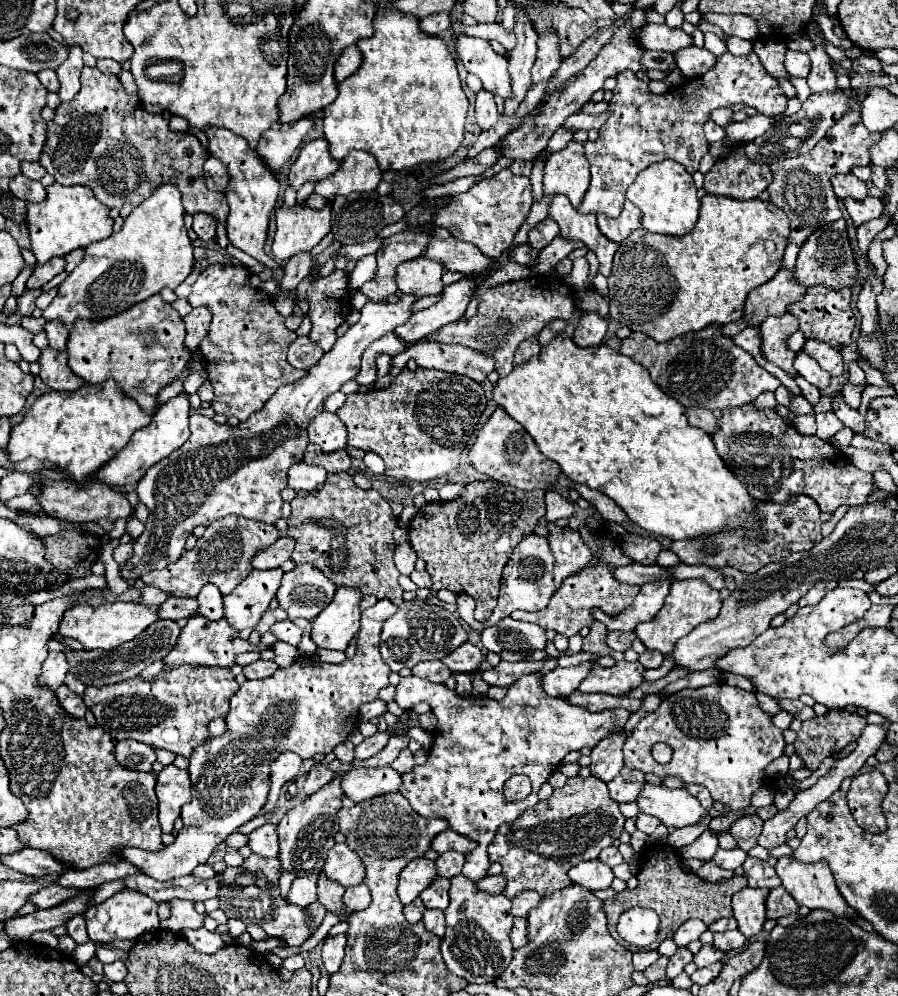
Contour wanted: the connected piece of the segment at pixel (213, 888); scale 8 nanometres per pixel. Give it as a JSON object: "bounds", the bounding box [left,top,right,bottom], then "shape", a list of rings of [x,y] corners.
{"bounds":[125,874,219,902],"shape":[[[141,874],[141,876],[125,878],[125,888],[143,892],[157,902],[173,900],[173,898],[181,898],[181,900],[189,900],[189,902],[203,902],[207,898],[217,896],[219,878],[201,880],[195,876],[181,876],[181,878],[159,882],[159,880],[153,880],[153,878]]]}

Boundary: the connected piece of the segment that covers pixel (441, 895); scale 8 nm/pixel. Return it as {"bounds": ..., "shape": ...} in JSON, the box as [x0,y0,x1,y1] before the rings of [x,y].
{"bounds":[421,878,451,910],"shape":[[[437,878],[429,888],[425,888],[421,892],[421,900],[425,904],[425,908],[437,908],[437,910],[445,910],[449,906],[449,888],[451,888],[451,880],[449,878]]]}

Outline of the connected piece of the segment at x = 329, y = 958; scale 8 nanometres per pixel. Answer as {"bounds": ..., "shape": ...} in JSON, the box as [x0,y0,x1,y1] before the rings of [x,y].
{"bounds":[323,934,347,974],"shape":[[[339,934],[339,936],[333,936],[333,938],[325,938],[325,944],[323,944],[323,966],[325,966],[325,970],[329,974],[335,974],[337,968],[341,966],[345,944],[347,944],[345,934]]]}

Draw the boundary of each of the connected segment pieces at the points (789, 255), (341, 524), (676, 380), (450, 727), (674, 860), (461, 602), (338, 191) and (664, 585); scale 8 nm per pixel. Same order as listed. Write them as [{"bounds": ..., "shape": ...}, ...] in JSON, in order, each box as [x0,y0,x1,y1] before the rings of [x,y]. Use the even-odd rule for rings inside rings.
[{"bounds":[767,104,881,270],"shape":[[[849,104],[849,110],[843,114],[843,118],[837,120],[833,128],[829,128],[827,136],[823,136],[809,154],[797,156],[793,160],[777,160],[771,164],[773,182],[767,186],[767,192],[771,194],[771,202],[779,206],[789,216],[791,222],[789,244],[783,254],[783,268],[787,270],[795,268],[799,248],[815,230],[841,218],[841,208],[831,188],[831,176],[849,174],[857,164],[859,166],[871,164],[869,150],[873,144],[881,140],[881,132],[869,132],[861,124],[859,110],[861,110],[859,104]]]},{"bounds":[287,472,403,604],"shape":[[[337,472],[337,474],[327,474],[327,480],[323,488],[315,496],[297,496],[291,502],[291,516],[287,520],[289,524],[289,536],[297,540],[295,550],[293,550],[293,560],[297,564],[309,562],[333,584],[337,586],[357,586],[361,588],[363,594],[373,594],[377,598],[389,598],[393,604],[401,604],[403,590],[397,584],[399,572],[393,564],[393,550],[395,550],[395,540],[393,540],[393,530],[397,528],[397,518],[393,516],[389,504],[381,498],[377,490],[363,490],[353,482],[353,476],[349,472]]]},{"bounds":[619,324,777,410],"shape":[[[715,324],[701,332],[677,336],[665,344],[659,344],[645,334],[633,332],[623,340],[619,352],[645,366],[651,374],[651,380],[685,408],[697,406],[707,410],[725,410],[749,404],[761,392],[777,390],[777,378],[763,370],[749,352],[737,348],[731,338],[721,336],[719,326]]]},{"bounds":[393,672,629,882],"shape":[[[539,672],[521,676],[509,686],[503,700],[459,696],[445,684],[433,684],[417,676],[401,678],[397,684],[393,700],[403,710],[407,710],[407,704],[427,702],[439,720],[433,730],[433,748],[427,762],[401,776],[401,794],[419,816],[443,818],[449,822],[451,830],[479,842],[479,846],[469,852],[463,866],[463,876],[473,882],[489,876],[491,862],[487,858],[487,846],[497,828],[513,822],[527,808],[537,804],[541,784],[557,770],[565,754],[571,750],[593,748],[609,728],[617,728],[617,724],[629,720],[625,708],[591,712],[583,706],[569,704],[567,698],[547,696],[541,680],[543,674]],[[513,774],[525,774],[531,780],[533,792],[523,802],[505,802],[503,798],[503,784]]]},{"bounds":[603,844,747,953],"shape":[[[651,844],[643,858],[643,870],[637,874],[639,878],[639,884],[635,890],[623,890],[619,892],[613,900],[605,900],[603,902],[603,908],[607,912],[607,920],[609,920],[609,932],[617,940],[619,944],[625,946],[632,953],[641,951],[643,949],[637,948],[637,946],[628,945],[617,933],[616,927],[617,920],[621,916],[621,912],[629,910],[629,908],[635,908],[635,906],[641,906],[641,908],[653,908],[659,918],[661,918],[661,926],[659,926],[659,934],[657,934],[657,940],[651,944],[651,950],[657,950],[661,940],[665,936],[671,936],[675,934],[675,930],[691,920],[691,918],[699,918],[703,920],[707,926],[713,924],[715,920],[719,918],[731,918],[733,916],[733,908],[731,908],[731,898],[743,890],[747,886],[747,880],[745,876],[733,876],[725,882],[705,882],[701,880],[697,874],[693,872],[685,872],[681,868],[681,860],[679,856],[671,850],[671,848],[661,848],[661,846],[667,846],[667,844]]]},{"bounds":[457,534,555,630],"shape":[[[529,534],[525,536],[511,552],[509,556],[509,562],[505,564],[503,568],[503,578],[501,578],[501,592],[499,592],[499,604],[497,608],[493,610],[491,618],[487,618],[485,622],[479,622],[473,618],[473,608],[475,608],[475,600],[467,594],[459,594],[457,596],[457,610],[459,610],[459,616],[475,630],[483,630],[487,626],[493,626],[497,624],[501,618],[509,616],[511,612],[515,610],[527,610],[527,612],[537,612],[537,610],[543,610],[551,596],[555,594],[555,582],[553,582],[553,554],[549,550],[549,544],[547,544],[547,538],[539,536],[539,534]]]},{"bounds":[315,152,381,198],"shape":[[[351,152],[339,170],[315,184],[315,194],[323,198],[349,196],[351,192],[373,192],[381,182],[379,164],[367,152]]]},{"bounds":[593,582,669,630],"shape":[[[651,582],[651,584],[643,584],[635,602],[625,608],[621,614],[617,616],[607,616],[605,612],[597,610],[593,612],[593,618],[603,622],[607,626],[607,630],[633,630],[639,622],[649,622],[655,618],[655,614],[659,612],[659,608],[663,606],[665,596],[669,594],[669,582]]]}]

